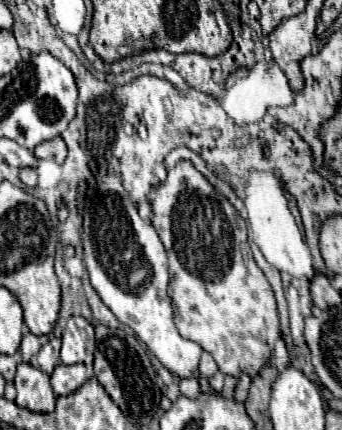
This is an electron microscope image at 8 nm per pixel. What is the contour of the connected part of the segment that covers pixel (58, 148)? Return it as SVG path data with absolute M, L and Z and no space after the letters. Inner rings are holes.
M61 136L53 138L53 140L47 140L47 142L41 142L37 148L35 148L35 156L41 160L41 158L51 158L55 160L57 164L63 164L65 156L67 156L67 146L63 142Z

